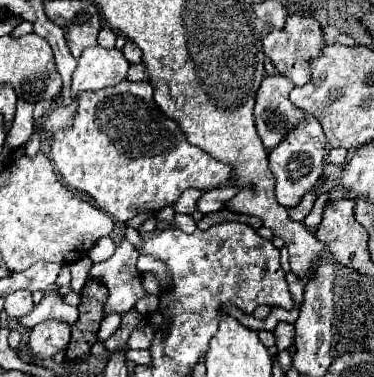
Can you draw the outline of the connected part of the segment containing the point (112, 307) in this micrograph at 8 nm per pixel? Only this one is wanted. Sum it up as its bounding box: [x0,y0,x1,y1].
[89,241,147,315]

